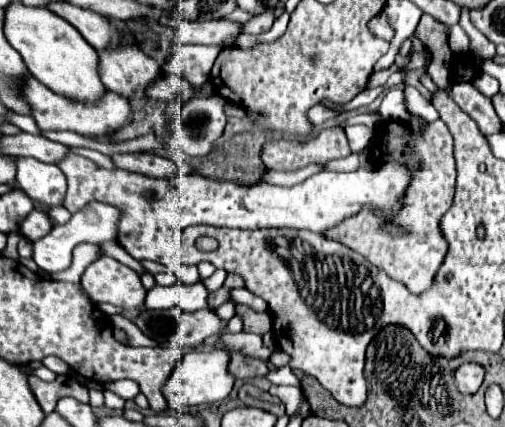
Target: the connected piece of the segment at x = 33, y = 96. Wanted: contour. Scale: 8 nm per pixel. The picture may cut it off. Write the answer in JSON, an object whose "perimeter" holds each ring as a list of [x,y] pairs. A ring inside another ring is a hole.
{"perimeter":[[[28,76],[20,84],[20,90],[28,106],[32,106],[32,118],[40,130],[70,130],[70,132],[78,132],[84,136],[108,136],[130,122],[130,104],[124,102],[120,94],[112,94],[110,90],[102,94],[102,98],[96,100],[94,104],[64,98],[62,94],[52,92],[48,86],[40,84],[32,76]]]}

